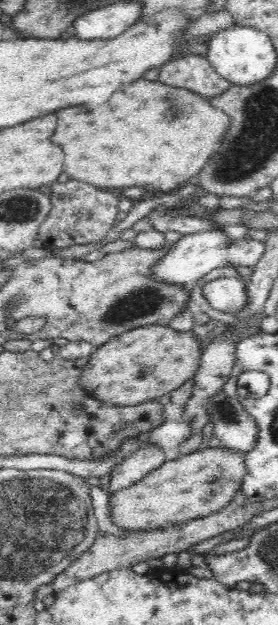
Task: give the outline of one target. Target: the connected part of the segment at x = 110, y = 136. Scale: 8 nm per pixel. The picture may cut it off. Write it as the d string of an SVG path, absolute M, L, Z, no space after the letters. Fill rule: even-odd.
M140 78L130 86L116 90L106 104L84 104L60 110L58 128L52 140L60 142L66 152L64 174L68 174L70 178L116 192L129 186L140 186L145 190L170 193L197 176L212 158L212 154L216 154L228 122L228 115L212 106L208 98L192 94L184 88L164 86L164 83Z

